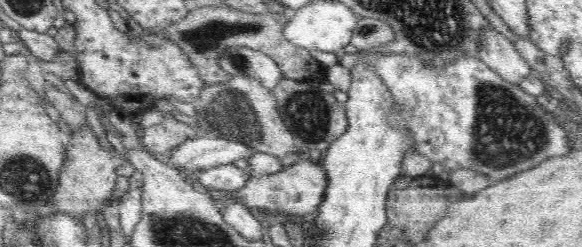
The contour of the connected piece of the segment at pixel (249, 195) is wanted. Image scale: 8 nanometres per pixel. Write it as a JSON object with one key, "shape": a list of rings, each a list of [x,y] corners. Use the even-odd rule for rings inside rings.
{"shape":[[[307,156],[298,160],[279,173],[252,176],[248,182],[236,190],[236,194],[221,192],[219,190],[206,189],[206,193],[215,200],[215,206],[222,211],[231,204],[243,204],[243,206],[258,207],[267,215],[309,215],[315,213],[325,197],[327,189],[327,172],[322,162],[316,162]]]}

